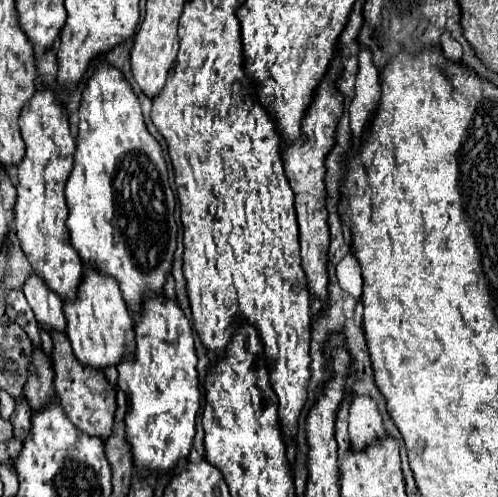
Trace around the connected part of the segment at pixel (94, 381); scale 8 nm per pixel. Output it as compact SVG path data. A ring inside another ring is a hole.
M51 334L53 338L53 370L57 400L67 418L85 434L99 436L103 442L111 436L115 416L115 390L109 386L101 370L85 368L71 352L71 344L65 334Z

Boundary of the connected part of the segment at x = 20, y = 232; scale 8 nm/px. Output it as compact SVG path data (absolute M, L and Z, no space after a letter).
M43 90L37 92L23 108L21 118L19 118L19 128L21 128L21 136L25 142L25 158L23 162L17 166L17 204L15 204L15 232L17 238L21 242L21 248L35 272L35 276L39 276L49 290L53 290L61 300L73 300L77 296L77 284L81 284L83 280L83 264L81 258L73 252L71 240L69 240L69 230L65 226L65 216L67 216L67 204L65 204L65 184L67 178L73 170L75 164L75 140L69 132L69 120L67 114L63 112L63 108L59 106L57 98L53 92Z

